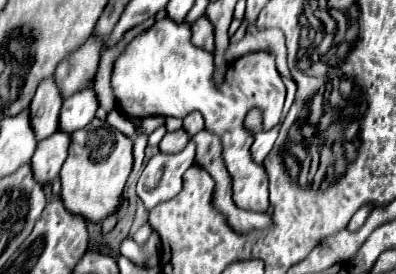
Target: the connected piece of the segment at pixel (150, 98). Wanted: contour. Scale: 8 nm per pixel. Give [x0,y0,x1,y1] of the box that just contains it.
[110,17,286,213]

